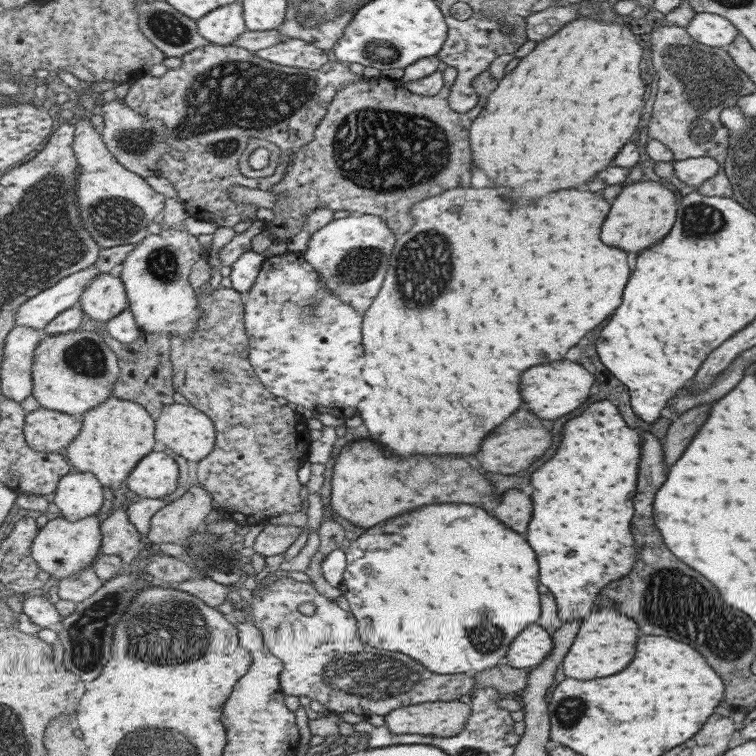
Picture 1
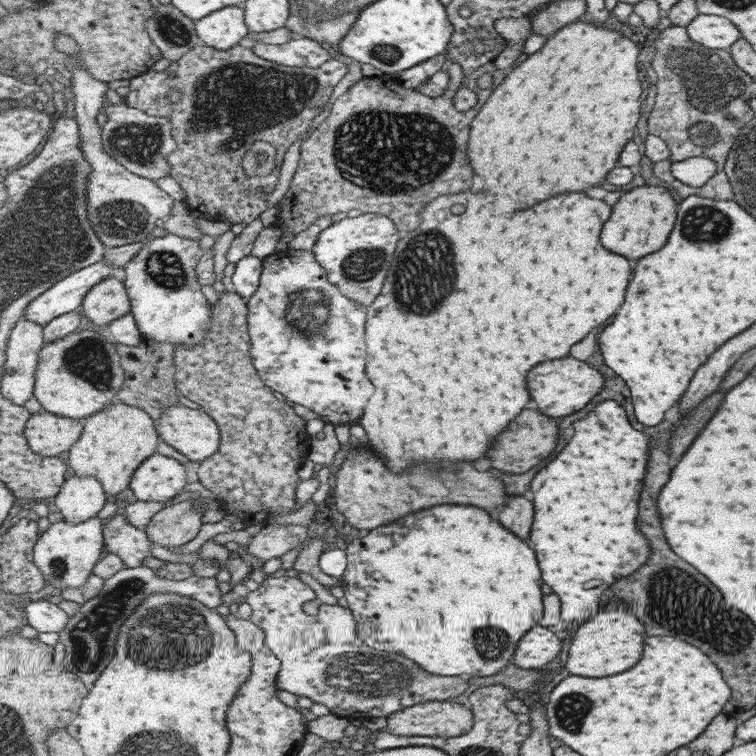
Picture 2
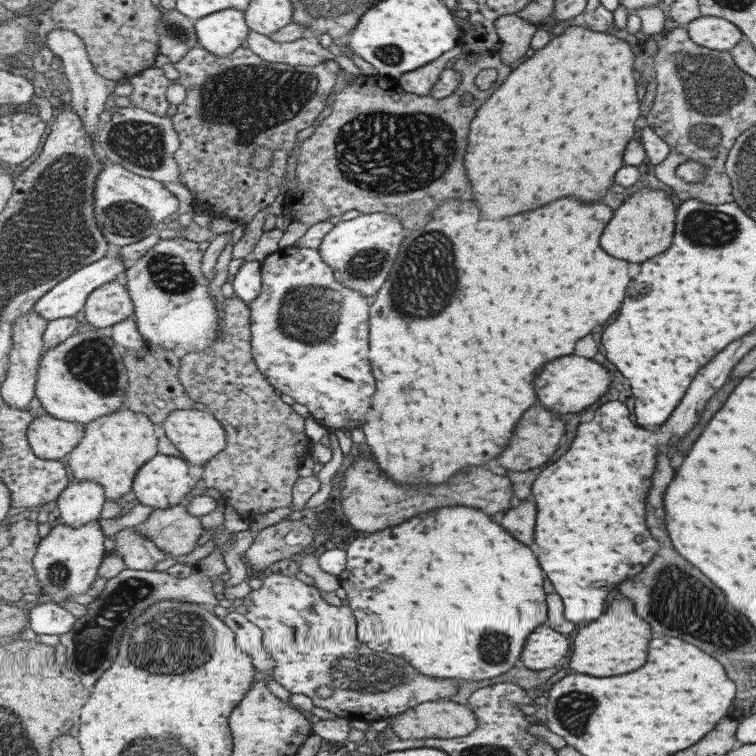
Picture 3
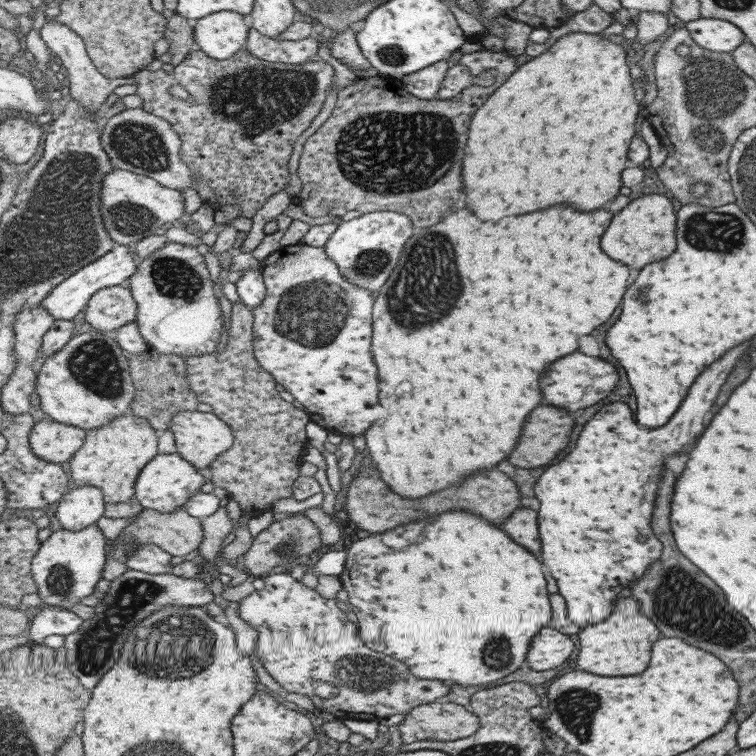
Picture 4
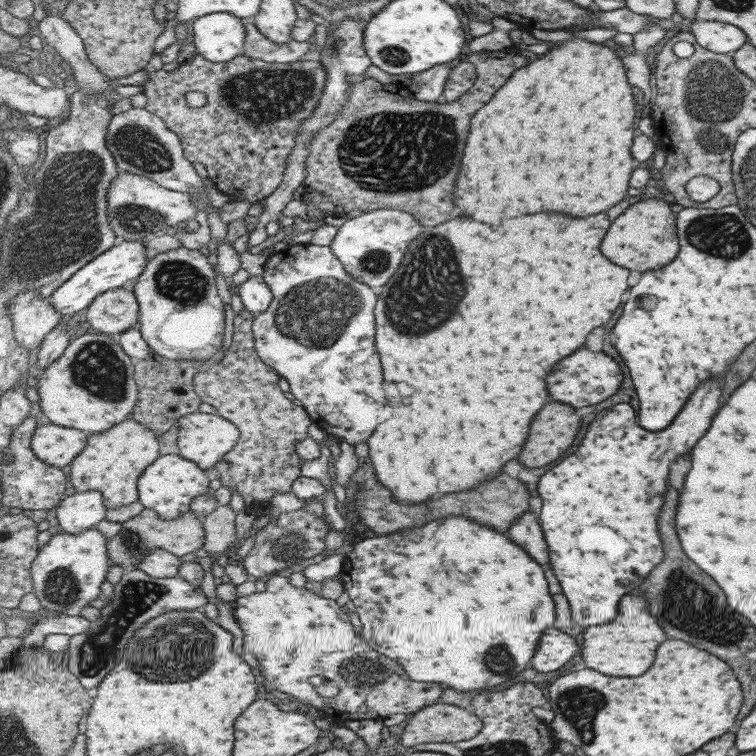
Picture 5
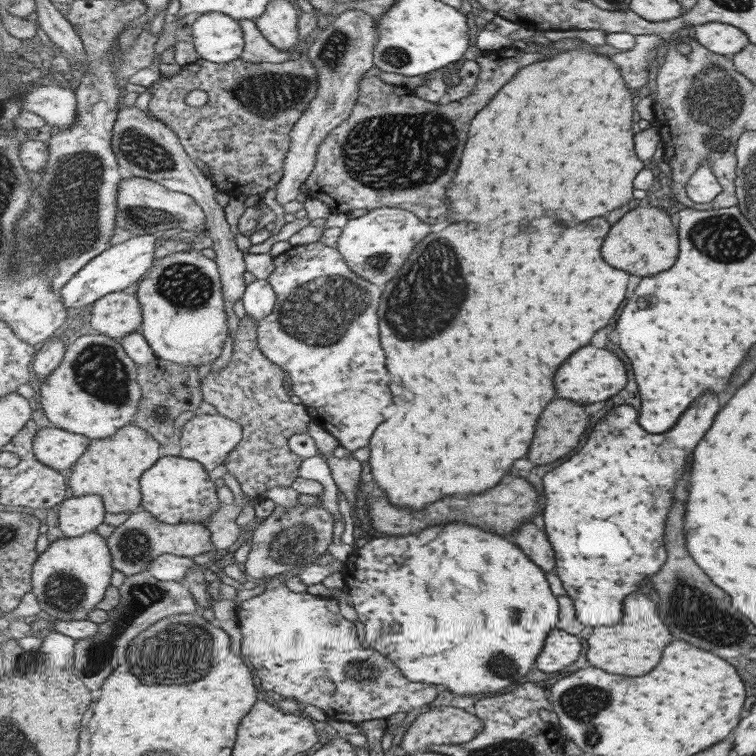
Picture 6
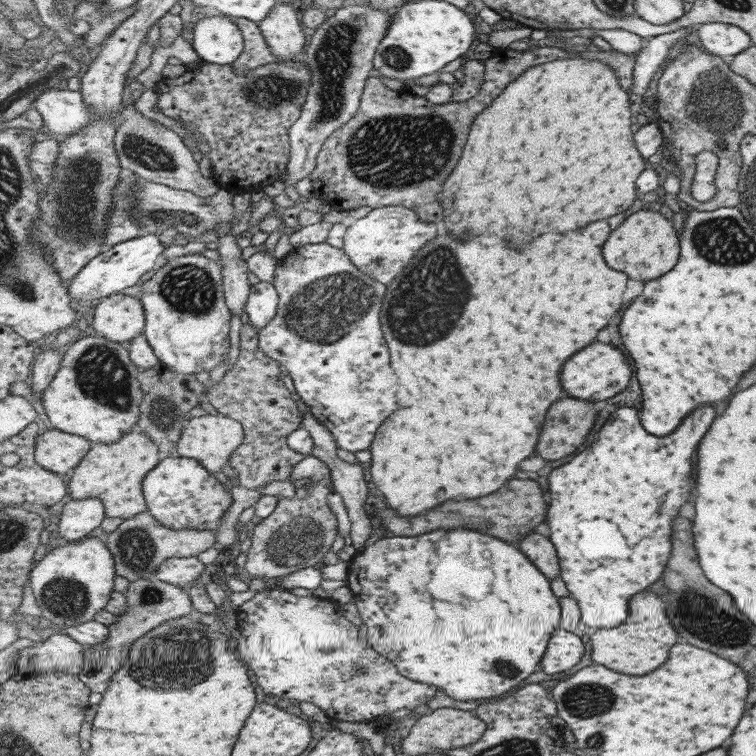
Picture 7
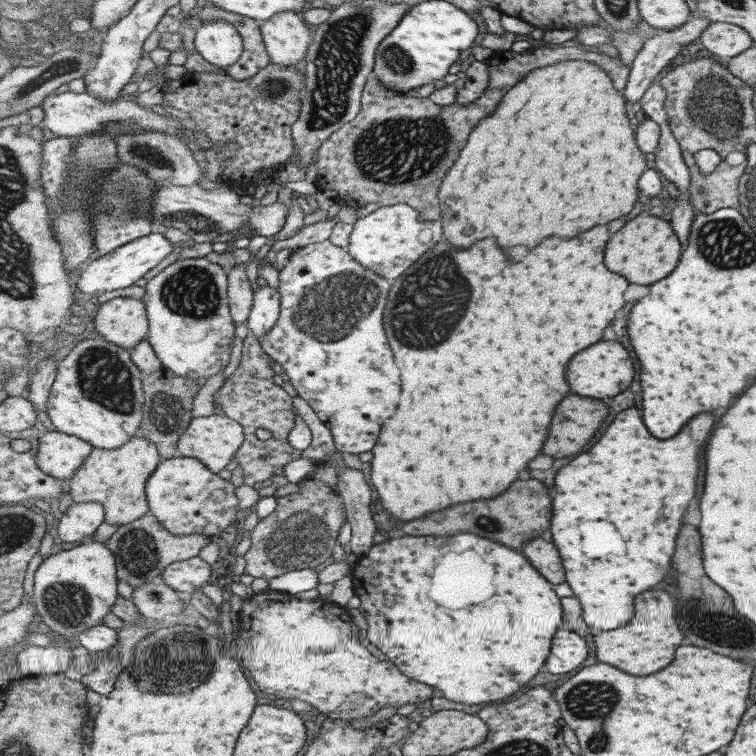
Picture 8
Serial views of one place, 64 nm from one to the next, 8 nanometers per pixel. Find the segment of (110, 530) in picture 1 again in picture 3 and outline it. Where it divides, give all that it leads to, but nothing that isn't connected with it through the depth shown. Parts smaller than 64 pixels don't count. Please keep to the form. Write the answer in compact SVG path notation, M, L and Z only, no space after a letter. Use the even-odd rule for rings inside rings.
M135 527L125 528L111 537L115 544L115 552L124 559L131 570L155 571L159 562L167 560L166 552Z

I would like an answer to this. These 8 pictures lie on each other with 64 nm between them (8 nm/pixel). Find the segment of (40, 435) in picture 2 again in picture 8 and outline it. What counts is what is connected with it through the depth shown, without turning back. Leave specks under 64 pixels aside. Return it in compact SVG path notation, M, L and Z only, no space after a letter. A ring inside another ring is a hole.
M61 431L46 432L40 438L38 465L53 478L73 479L89 459L94 446L75 435Z

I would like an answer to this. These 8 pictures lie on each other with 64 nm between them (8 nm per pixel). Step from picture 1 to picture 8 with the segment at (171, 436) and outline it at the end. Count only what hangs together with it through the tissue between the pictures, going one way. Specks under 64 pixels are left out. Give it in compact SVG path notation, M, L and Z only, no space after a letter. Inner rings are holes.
M215 413L206 417L195 417L178 442L183 457L202 460L214 473L225 470L238 454L246 440L243 425L225 414Z

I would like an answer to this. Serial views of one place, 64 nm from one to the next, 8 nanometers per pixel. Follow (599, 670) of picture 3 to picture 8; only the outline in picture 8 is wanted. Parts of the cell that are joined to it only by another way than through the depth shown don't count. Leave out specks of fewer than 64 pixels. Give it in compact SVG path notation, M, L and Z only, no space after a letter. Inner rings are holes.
M665 590L643 592L637 604L637 618L631 622L631 626L602 631L594 636L597 660L615 664L625 672L635 672L635 676L647 676L667 668L675 660L677 648L685 644L685 634L681 630L677 614L677 600L673 594Z

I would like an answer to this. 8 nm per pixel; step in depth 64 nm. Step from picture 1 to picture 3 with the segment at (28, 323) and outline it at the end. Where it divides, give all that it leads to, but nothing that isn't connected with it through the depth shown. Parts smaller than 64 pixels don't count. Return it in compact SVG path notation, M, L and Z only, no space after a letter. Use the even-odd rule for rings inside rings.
M107 256L107 258L103 258L94 264L89 264L86 268L78 270L69 278L57 284L53 290L47 292L39 300L38 304L35 304L35 308L32 310L41 313L45 319L50 321L67 318L67 316L75 316L75 314L79 314L81 310L84 310L87 300L89 300L95 290L98 290L99 287L103 287L105 284L115 282L127 270L128 265L122 256L113 256L113 258Z

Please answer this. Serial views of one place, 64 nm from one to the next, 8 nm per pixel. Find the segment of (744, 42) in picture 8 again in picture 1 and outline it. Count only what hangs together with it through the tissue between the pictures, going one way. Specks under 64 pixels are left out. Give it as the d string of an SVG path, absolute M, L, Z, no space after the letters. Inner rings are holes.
M709 12L697 13L686 29L695 40L709 47L724 48L738 34L726 17Z

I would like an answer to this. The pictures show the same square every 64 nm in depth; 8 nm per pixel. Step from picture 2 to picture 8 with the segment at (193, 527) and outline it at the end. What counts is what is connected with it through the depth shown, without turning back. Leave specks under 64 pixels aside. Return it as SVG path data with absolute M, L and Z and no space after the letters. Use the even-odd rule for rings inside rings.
M150 513L127 526L118 527L107 540L106 545L117 557L118 580L125 580L134 588L139 588L143 584L160 580L162 572L167 566L199 556L201 548L207 546L208 542L210 542L210 537L205 534L175 536L163 526L155 515Z

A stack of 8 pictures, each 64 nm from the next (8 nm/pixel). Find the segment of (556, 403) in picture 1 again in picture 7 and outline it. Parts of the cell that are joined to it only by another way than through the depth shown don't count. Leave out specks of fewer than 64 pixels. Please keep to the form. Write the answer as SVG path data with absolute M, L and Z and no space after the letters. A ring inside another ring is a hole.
M591 344L591 348L585 348L563 368L563 386L567 388L569 396L585 398L585 400L607 400L623 392L633 378L633 366L625 352L621 348L615 348L611 344Z

